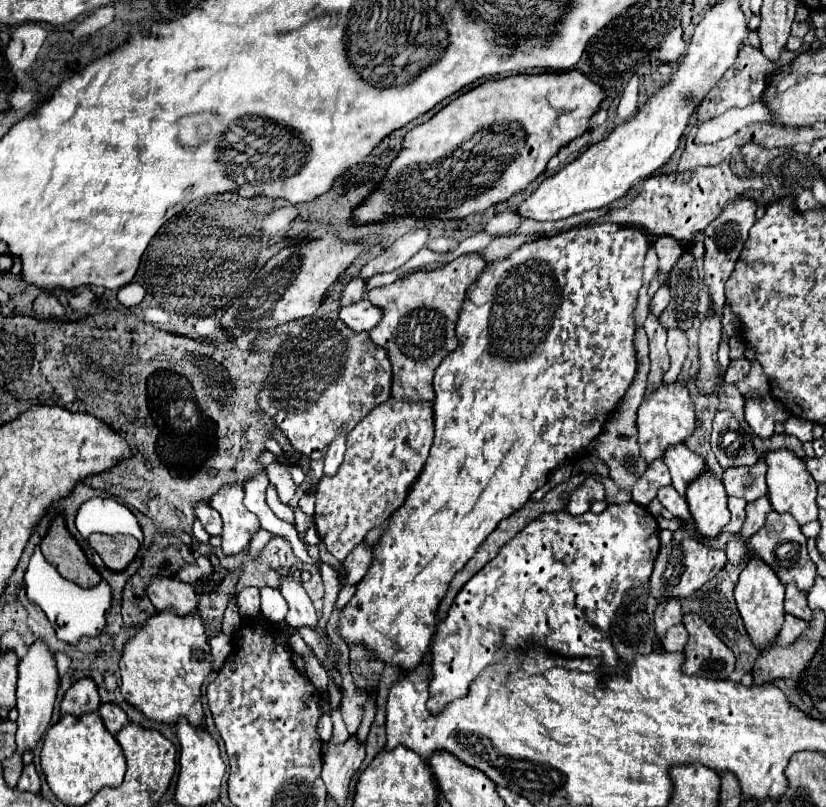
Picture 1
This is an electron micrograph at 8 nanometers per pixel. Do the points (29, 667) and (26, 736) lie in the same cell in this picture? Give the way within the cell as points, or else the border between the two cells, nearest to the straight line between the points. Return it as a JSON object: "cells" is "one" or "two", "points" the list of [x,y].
{"cells":"one","points":[[34,725]]}

